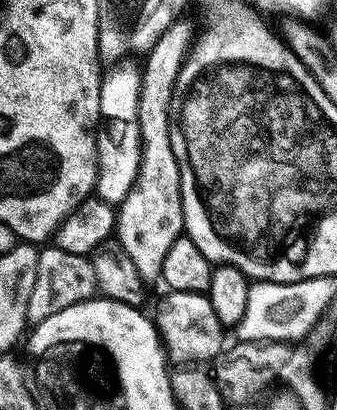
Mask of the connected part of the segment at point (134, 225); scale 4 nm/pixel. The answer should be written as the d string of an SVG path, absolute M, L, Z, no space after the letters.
M186 21L172 24L158 39L158 43L146 54L140 75L138 91L138 127L140 128L140 166L138 179L130 195L118 207L115 240L130 255L137 273L145 283L160 281L162 263L174 239L184 233L184 212L180 194L178 159L174 159L174 147L170 147L170 107L176 79L188 55L194 39Z

